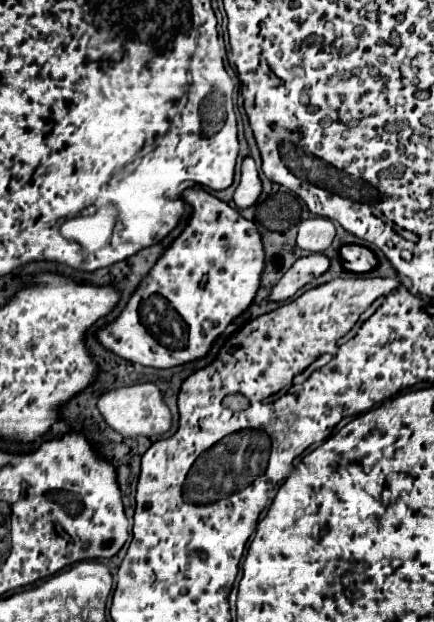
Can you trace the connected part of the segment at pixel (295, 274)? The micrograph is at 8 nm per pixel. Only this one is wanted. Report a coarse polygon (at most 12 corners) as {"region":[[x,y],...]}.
{"region":[[322,253],[300,257],[272,289],[272,301],[290,299],[298,289],[326,273]]}

